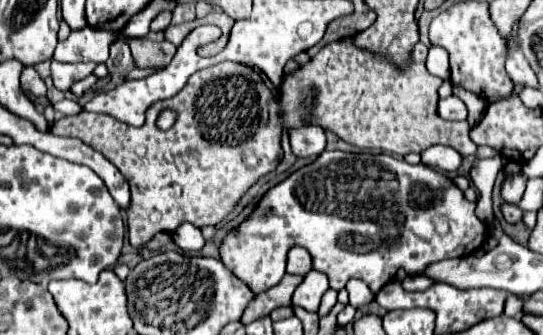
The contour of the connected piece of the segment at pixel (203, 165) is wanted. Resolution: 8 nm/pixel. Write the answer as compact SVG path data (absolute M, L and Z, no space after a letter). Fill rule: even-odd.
M345 37L325 45L311 61L299 69L285 73L285 83L275 89L267 85L253 67L225 61L197 71L173 99L155 103L149 109L143 127L129 127L109 115L81 111L77 115L61 117L55 121L51 133L83 139L87 145L101 151L123 173L131 185L131 207L127 211L129 241L133 247L141 249L153 239L155 233L173 233L183 221L189 221L195 227L217 225L261 175L267 175L279 165L283 157L283 133L293 127L305 127L305 123L329 129L345 143L359 149L379 149L393 155L407 155L421 153L431 145L449 145L461 153L461 157L475 155L477 145L469 139L471 125L467 121L443 121L437 115L437 89L443 81L429 75L425 69L425 57L427 47L419 41L413 45L409 65L401 69L381 55L361 51L355 45L353 37ZM163 109L177 113L173 127L167 131L157 127L157 119Z

